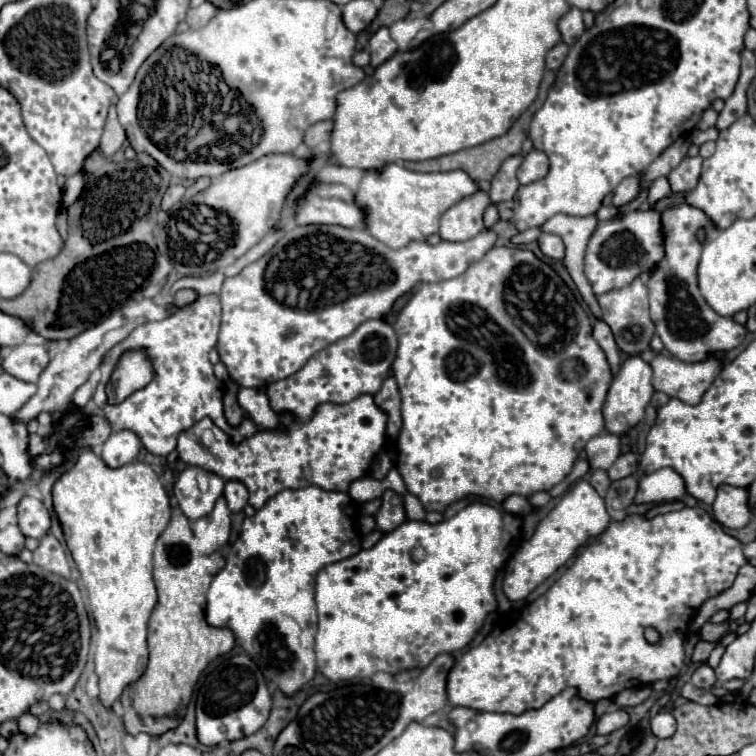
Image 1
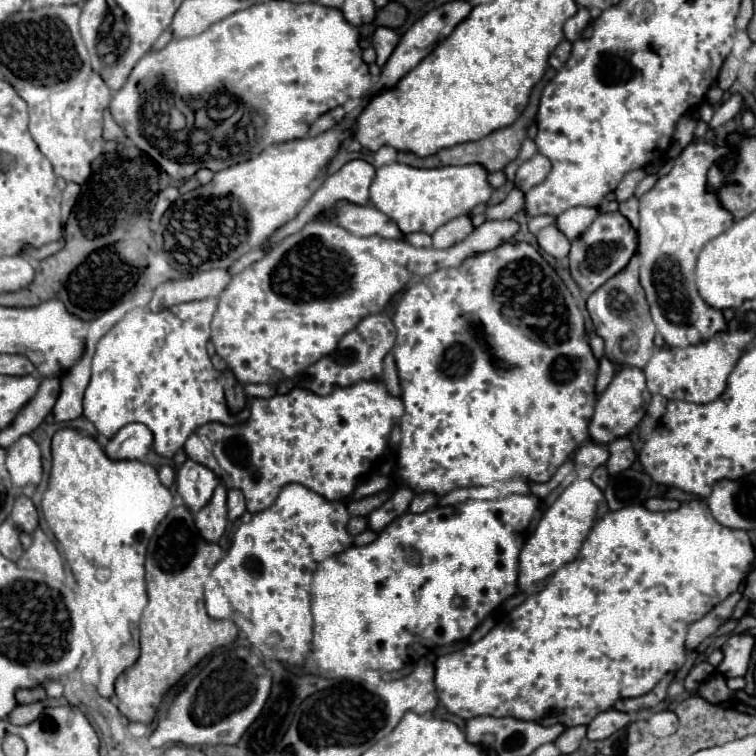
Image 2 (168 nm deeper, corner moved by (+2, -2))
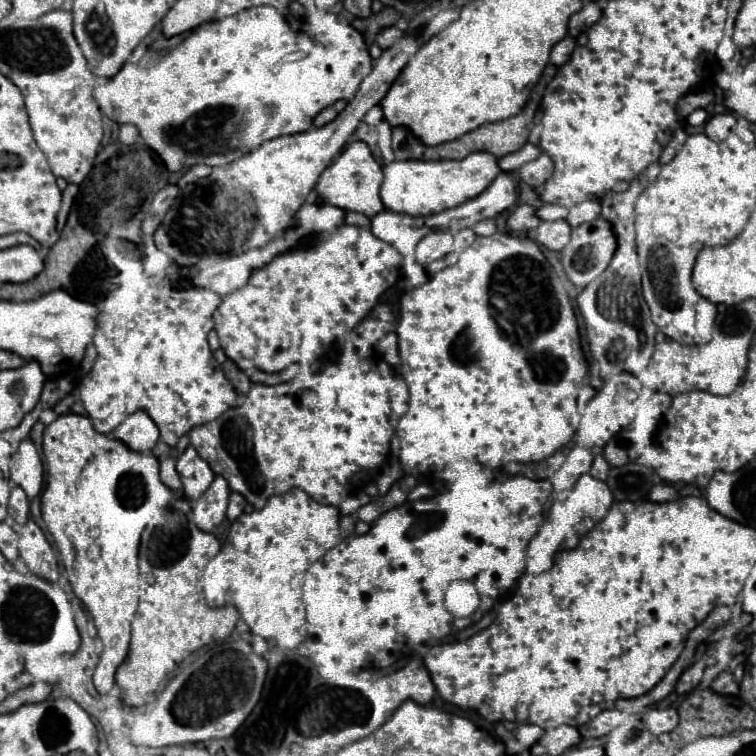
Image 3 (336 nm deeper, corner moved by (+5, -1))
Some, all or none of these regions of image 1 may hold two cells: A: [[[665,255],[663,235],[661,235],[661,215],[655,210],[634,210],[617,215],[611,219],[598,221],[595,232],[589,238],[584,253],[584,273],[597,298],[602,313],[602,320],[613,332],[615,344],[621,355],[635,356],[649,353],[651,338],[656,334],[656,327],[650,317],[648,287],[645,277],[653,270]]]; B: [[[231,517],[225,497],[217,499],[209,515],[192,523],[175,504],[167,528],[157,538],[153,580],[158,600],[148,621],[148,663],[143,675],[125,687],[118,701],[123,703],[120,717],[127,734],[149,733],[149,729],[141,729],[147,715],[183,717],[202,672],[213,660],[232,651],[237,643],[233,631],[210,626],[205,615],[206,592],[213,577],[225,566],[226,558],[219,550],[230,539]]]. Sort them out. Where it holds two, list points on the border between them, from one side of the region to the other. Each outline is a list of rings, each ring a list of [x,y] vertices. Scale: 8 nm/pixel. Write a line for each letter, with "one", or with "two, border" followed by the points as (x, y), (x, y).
A: two, border (643, 277), (637, 276), (625, 286), (607, 290), (597, 298)
B: two, border (191, 523), (191, 530), (195, 536), (197, 548), (204, 553), (218, 551)

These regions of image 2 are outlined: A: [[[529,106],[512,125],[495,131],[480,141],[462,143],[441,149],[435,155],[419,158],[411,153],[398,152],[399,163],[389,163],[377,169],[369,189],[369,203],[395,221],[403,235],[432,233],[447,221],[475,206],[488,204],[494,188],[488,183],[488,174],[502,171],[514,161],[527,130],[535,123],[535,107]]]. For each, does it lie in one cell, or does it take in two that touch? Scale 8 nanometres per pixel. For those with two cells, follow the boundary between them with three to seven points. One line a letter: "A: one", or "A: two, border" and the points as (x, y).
A: two, border (399, 163), (402, 162), (418, 168), (476, 163), (487, 174)

